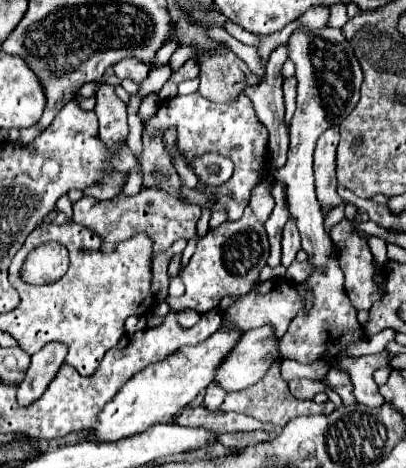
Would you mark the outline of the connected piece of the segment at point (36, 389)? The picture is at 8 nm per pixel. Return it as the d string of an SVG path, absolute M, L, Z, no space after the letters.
M47 343L39 353L31 355L31 365L25 373L25 379L19 385L19 403L29 405L37 401L47 385L53 381L59 367L65 363L67 347L63 343Z

